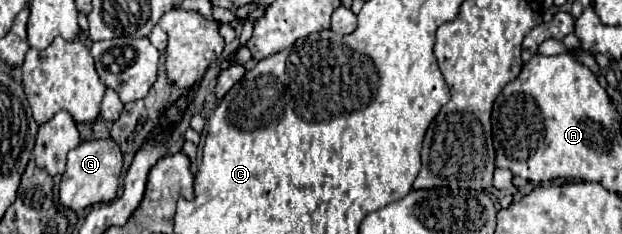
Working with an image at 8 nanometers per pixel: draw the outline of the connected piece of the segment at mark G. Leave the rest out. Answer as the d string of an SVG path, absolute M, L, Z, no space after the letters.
M111 138L79 144L67 154L67 168L59 182L59 202L75 212L93 204L111 202L117 196L121 168L123 156L119 152L119 146Z

